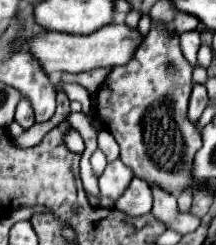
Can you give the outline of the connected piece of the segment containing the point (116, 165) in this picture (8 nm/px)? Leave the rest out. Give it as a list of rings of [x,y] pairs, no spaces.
[[[116,159],[106,165],[106,171],[100,177],[100,193],[110,199],[118,199],[118,195],[122,195],[130,179],[132,179],[130,167],[126,167],[120,159]]]

